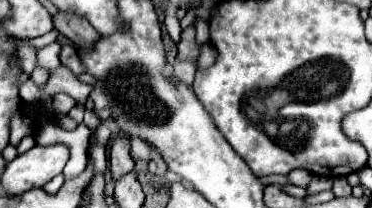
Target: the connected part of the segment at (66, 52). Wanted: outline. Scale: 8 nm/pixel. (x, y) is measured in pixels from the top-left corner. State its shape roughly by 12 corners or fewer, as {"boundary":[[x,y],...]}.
{"boundary":[[69,43],[63,45],[61,63],[75,75],[85,73],[77,49]]}

